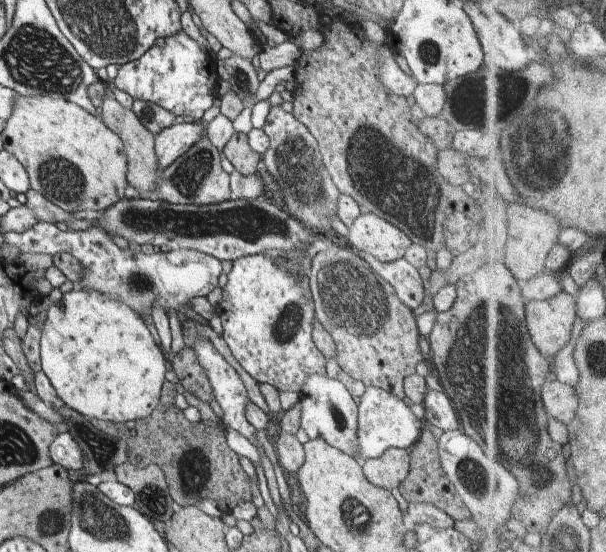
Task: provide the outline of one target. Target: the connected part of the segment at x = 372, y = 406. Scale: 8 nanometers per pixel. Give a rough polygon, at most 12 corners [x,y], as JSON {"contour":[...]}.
{"contour":[[366,387],[357,407],[358,462],[410,448],[424,422],[402,399]]}

